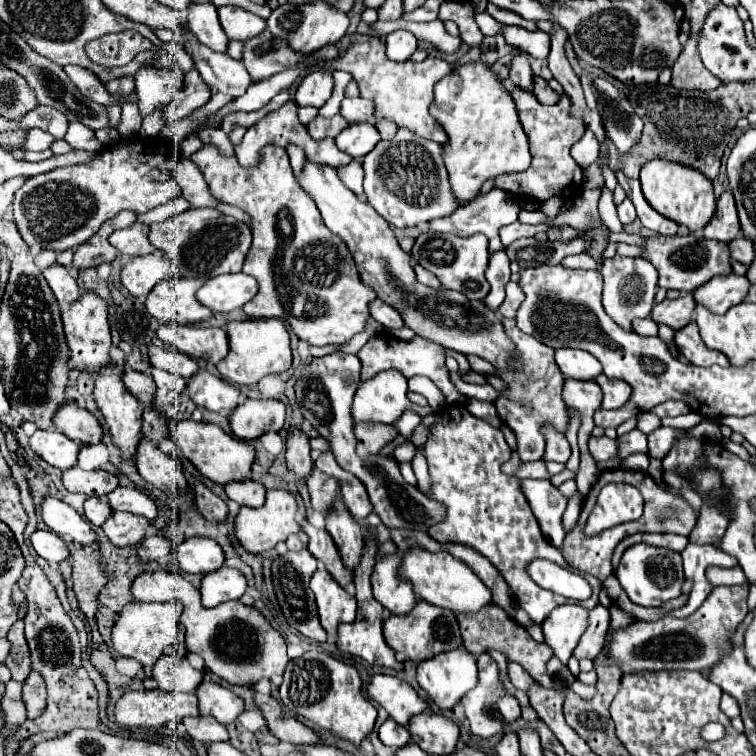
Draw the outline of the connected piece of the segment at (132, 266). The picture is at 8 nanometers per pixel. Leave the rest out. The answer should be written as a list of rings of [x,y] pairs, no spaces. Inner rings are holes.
[[[157,255],[131,257],[121,269],[121,281],[135,297],[145,297],[155,287],[155,283],[169,277],[179,277],[177,265],[171,259]]]

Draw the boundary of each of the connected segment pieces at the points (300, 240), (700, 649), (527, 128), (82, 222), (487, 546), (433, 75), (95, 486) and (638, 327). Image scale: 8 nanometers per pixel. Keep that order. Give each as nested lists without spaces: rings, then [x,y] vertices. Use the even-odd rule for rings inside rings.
[[[211,143],[203,145],[189,159],[201,169],[217,199],[237,205],[251,215],[253,245],[243,271],[257,279],[259,293],[243,305],[245,313],[251,319],[283,319],[299,339],[311,345],[345,343],[353,333],[361,333],[375,293],[359,281],[347,245],[325,227],[317,205],[295,181],[287,151],[277,145],[265,145],[259,165],[251,169],[243,169],[235,157],[225,157]]]
[[[749,583],[733,587],[715,587],[703,605],[687,619],[661,617],[659,621],[637,621],[625,629],[613,633],[609,645],[609,659],[621,667],[623,673],[635,673],[641,669],[695,669],[707,671],[727,649],[731,649],[731,635],[747,615]]]
[[[511,89],[509,91],[515,107],[517,107],[517,115],[519,121],[523,125],[523,131],[527,133],[529,139],[529,149],[531,149],[531,167],[527,171],[520,173],[509,173],[509,175],[499,175],[495,179],[495,189],[503,189],[513,193],[513,185],[517,189],[519,197],[535,197],[539,201],[547,201],[549,197],[561,195],[565,187],[569,187],[573,183],[573,173],[577,169],[577,163],[573,161],[573,157],[569,155],[569,149],[573,143],[577,143],[581,139],[581,135],[585,133],[585,125],[579,119],[573,119],[569,115],[569,99],[565,95],[561,95],[561,99],[555,105],[541,105],[533,93],[527,93],[525,89]]]
[[[133,137],[127,141],[121,141],[117,145],[107,147],[99,153],[97,159],[93,159],[87,165],[75,165],[75,167],[61,167],[43,175],[31,177],[15,195],[13,201],[13,217],[19,227],[19,233],[27,245],[39,243],[43,249],[75,249],[77,245],[91,239],[99,227],[113,219],[119,211],[135,211],[135,213],[147,213],[155,209],[157,205],[163,205],[175,197],[181,195],[181,187],[175,181],[175,165],[181,157],[181,149],[173,139],[157,137],[157,139],[145,139],[145,137]]]
[[[443,405],[443,409],[437,411],[437,421],[429,427],[421,453],[429,463],[433,485],[427,495],[447,505],[447,519],[431,527],[429,535],[439,543],[461,543],[485,555],[511,585],[519,607],[525,609],[537,625],[541,625],[557,605],[571,603],[565,597],[541,589],[527,577],[527,565],[533,559],[551,559],[561,567],[567,567],[567,563],[561,551],[543,537],[523,491],[519,491],[521,481],[501,471],[501,465],[511,458],[511,449],[501,429],[471,415],[465,405]]]
[[[351,33],[345,35],[341,41],[333,43],[339,47],[339,57],[333,61],[321,61],[319,67],[323,69],[337,69],[337,71],[347,71],[353,75],[353,79],[359,85],[359,93],[365,99],[371,99],[375,103],[375,119],[389,119],[397,127],[411,129],[417,137],[425,137],[437,143],[445,143],[447,135],[443,127],[429,115],[429,105],[433,103],[433,85],[449,75],[453,67],[435,55],[429,55],[421,63],[395,63],[387,59],[385,55],[385,45],[379,37],[369,37],[361,33]]]
[[[73,467],[63,471],[63,485],[71,493],[105,497],[119,485],[119,479],[109,471],[83,471],[79,467]]]
[[[639,319],[633,321],[633,331],[637,331],[639,335],[657,335],[657,323],[651,319]]]

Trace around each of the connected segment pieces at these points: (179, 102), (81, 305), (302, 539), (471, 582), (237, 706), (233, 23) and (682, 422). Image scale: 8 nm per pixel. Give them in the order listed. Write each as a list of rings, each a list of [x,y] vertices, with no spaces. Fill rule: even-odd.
[[[191,69],[185,73],[183,87],[175,93],[173,101],[165,107],[165,123],[173,125],[175,121],[191,115],[195,109],[203,107],[211,97],[211,89],[207,83],[199,77],[197,69]]]
[[[85,291],[75,303],[71,303],[63,313],[63,325],[65,325],[65,337],[71,351],[69,365],[75,369],[81,365],[81,361],[87,365],[83,371],[97,373],[99,367],[107,365],[111,361],[109,349],[111,349],[111,331],[109,331],[109,319],[107,319],[107,303],[93,291]]]
[[[301,531],[301,533],[295,533],[295,535],[291,535],[291,537],[287,539],[287,547],[289,547],[291,551],[301,551],[301,549],[307,547],[307,541],[309,541],[309,537]]]
[[[413,547],[403,555],[403,563],[399,567],[399,573],[403,579],[409,579],[413,583],[415,593],[419,599],[425,599],[431,605],[459,611],[459,613],[471,613],[479,611],[483,605],[491,603],[491,591],[487,585],[459,559],[451,557],[449,553],[429,553],[419,547]]]
[[[203,681],[197,689],[197,697],[201,715],[211,715],[223,725],[235,721],[239,713],[245,709],[243,699],[239,695],[215,681]]]
[[[233,5],[219,7],[219,21],[231,41],[249,41],[267,27],[265,19]]]
[[[690,412],[686,415],[681,415],[674,418],[666,417],[662,419],[661,426],[688,430],[700,423],[703,419],[704,417],[701,414]]]

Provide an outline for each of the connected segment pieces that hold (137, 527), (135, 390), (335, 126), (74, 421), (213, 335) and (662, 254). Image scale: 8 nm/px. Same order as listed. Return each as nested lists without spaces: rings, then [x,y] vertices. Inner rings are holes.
[[[113,511],[113,515],[103,523],[101,529],[111,543],[115,543],[117,547],[125,547],[125,545],[141,543],[149,525],[151,523],[139,515]]]
[[[127,369],[125,375],[123,375],[123,383],[143,405],[151,405],[157,385],[149,375],[133,371],[133,369]]]
[[[317,115],[311,123],[307,123],[307,131],[313,139],[325,139],[325,137],[337,137],[339,131],[347,127],[347,121],[341,115],[335,115],[331,119]]]
[[[77,403],[63,405],[55,415],[55,427],[65,433],[69,439],[77,441],[79,445],[93,445],[103,443],[103,429],[87,409],[79,407]]]
[[[169,323],[157,329],[157,337],[185,355],[205,359],[213,365],[217,365],[229,353],[227,333],[221,327],[195,327]]]
[[[701,231],[689,233],[689,235],[653,235],[647,239],[645,259],[653,263],[653,267],[659,271],[659,287],[663,289],[679,289],[679,291],[693,291],[695,287],[707,283],[715,275],[729,275],[731,263],[729,263],[729,247],[721,241],[705,239]]]

